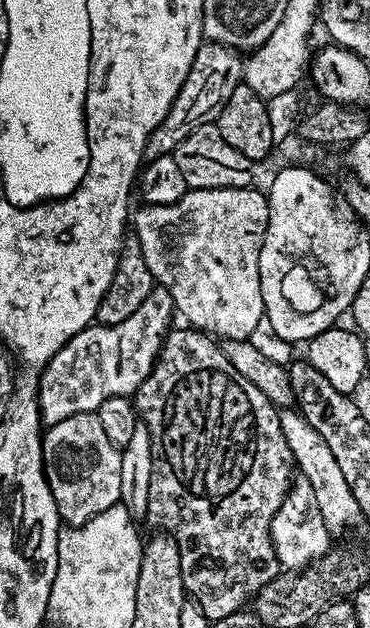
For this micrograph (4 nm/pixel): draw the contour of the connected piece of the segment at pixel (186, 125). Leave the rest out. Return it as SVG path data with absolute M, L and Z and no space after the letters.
M202 43L195 55L195 63L191 63L191 71L187 71L187 79L183 79L183 87L179 87L179 95L175 95L175 103L171 103L163 123L159 123L147 139L144 160L150 162L170 156L179 143L191 135L191 131L206 124L220 110L222 101L231 95L231 91L235 91L237 85L242 84L242 66L243 57L238 50L228 45Z

